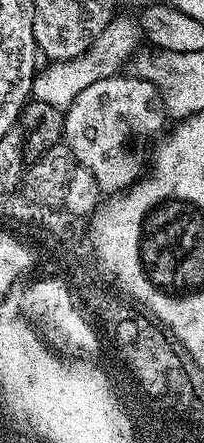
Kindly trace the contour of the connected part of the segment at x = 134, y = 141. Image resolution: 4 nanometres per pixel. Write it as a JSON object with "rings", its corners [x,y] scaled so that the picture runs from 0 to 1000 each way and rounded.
{"rings":[[[539,172],[426,190],[314,251],[319,278],[299,284],[309,330],[353,363],[392,381],[441,384],[480,422],[554,429],[534,433],[608,433],[696,400],[691,327],[711,312],[784,305],[814,291],[770,201],[721,181],[627,174]]]}

